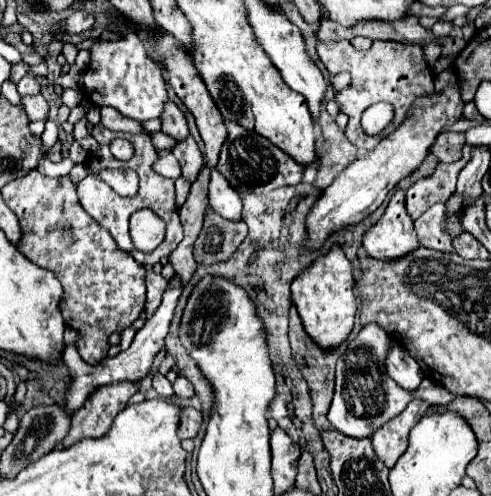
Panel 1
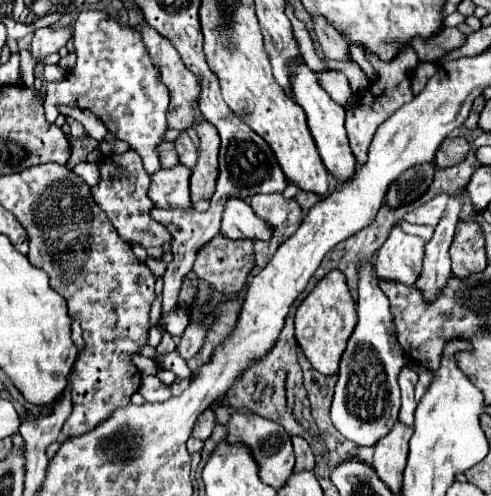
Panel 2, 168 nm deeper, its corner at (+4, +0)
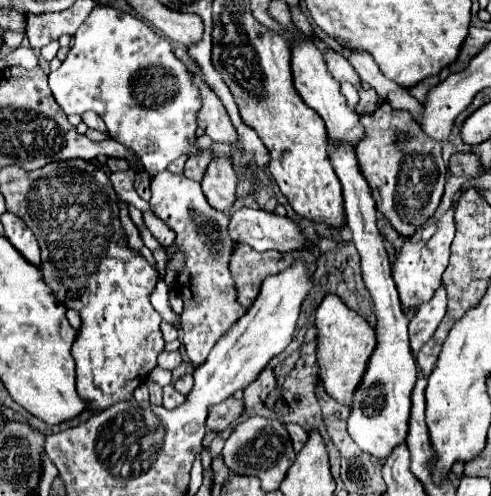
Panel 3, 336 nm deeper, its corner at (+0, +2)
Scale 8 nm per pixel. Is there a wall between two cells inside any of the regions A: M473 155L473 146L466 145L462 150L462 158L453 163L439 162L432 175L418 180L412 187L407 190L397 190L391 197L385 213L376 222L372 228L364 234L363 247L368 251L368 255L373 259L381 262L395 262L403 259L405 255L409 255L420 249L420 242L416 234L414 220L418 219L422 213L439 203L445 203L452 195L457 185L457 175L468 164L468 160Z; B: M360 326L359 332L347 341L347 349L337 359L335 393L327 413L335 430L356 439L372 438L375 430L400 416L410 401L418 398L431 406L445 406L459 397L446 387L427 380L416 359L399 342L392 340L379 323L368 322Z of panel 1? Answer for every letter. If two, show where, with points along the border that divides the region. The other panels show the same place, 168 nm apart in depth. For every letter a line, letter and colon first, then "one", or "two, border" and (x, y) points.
A: two, border (405, 191), (405, 211), (413, 220)
B: two, border (394, 341), (385, 359), (387, 374), (399, 386), (409, 392), (417, 389), (425, 378)

